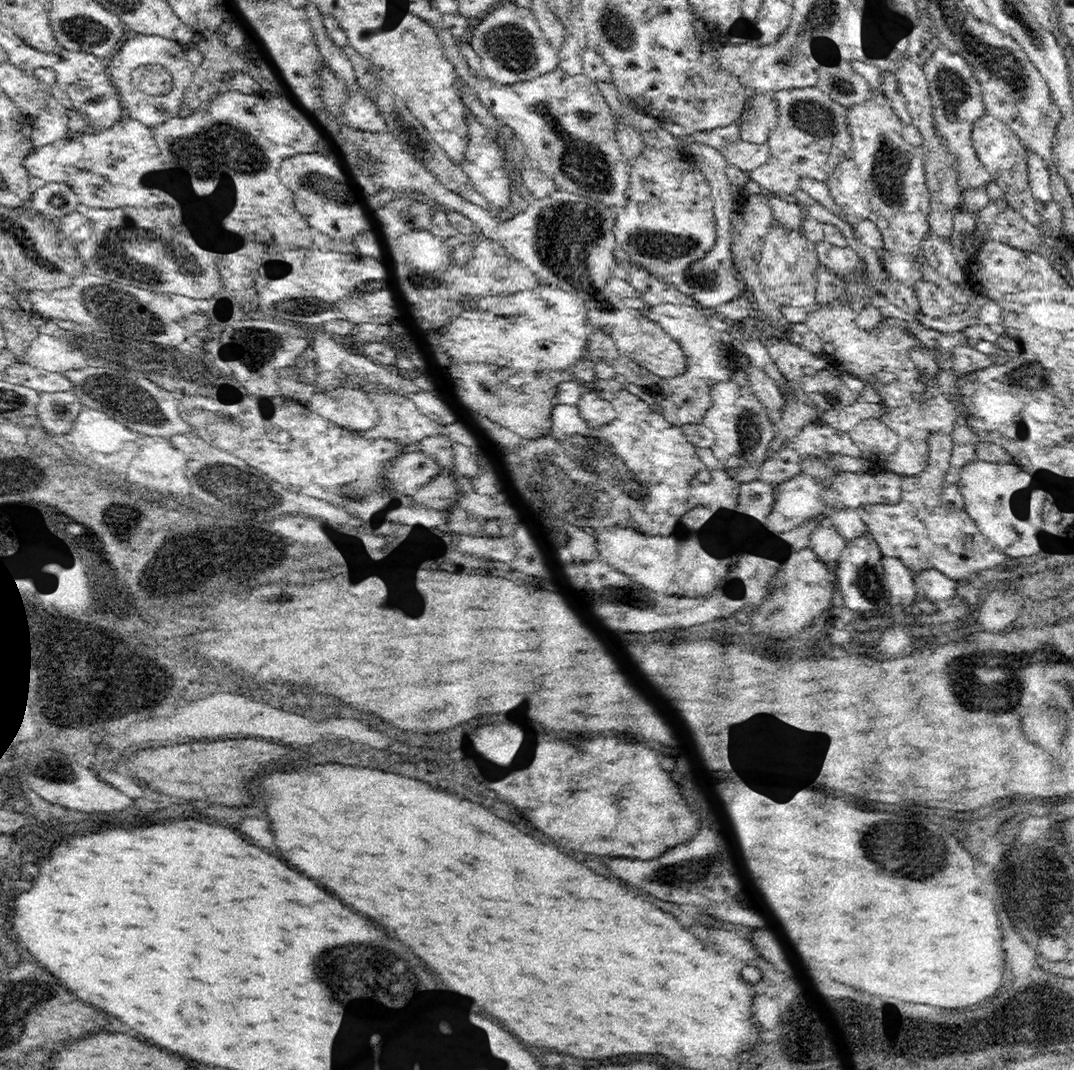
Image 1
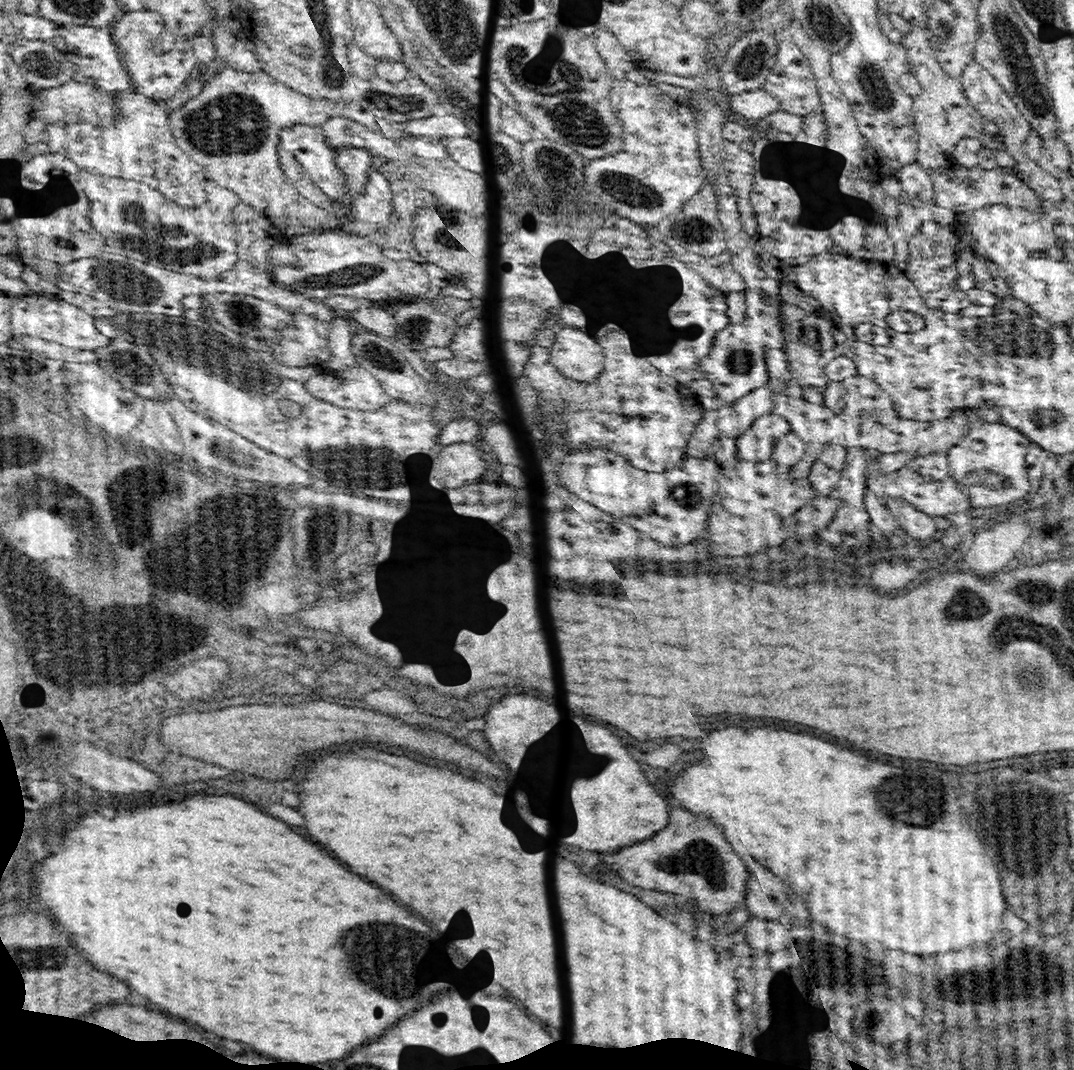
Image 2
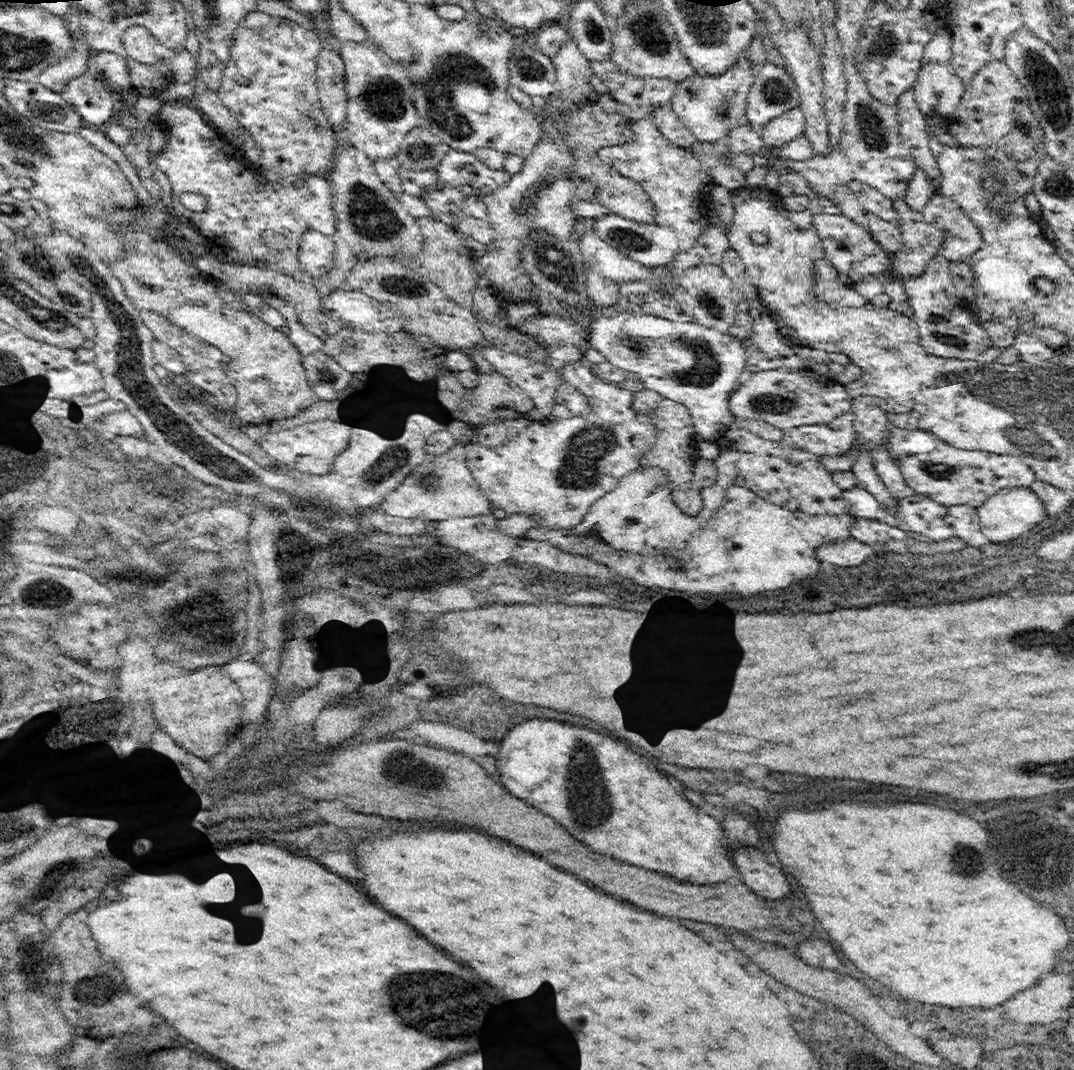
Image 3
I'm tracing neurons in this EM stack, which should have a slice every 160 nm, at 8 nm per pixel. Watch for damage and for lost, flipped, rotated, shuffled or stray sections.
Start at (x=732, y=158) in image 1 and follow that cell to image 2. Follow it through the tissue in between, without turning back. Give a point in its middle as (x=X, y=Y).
(x=758, y=104)

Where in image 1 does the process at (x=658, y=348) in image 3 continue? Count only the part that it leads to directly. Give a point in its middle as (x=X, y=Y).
(x=684, y=400)

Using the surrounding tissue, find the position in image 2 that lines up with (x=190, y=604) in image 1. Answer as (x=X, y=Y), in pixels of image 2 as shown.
(x=194, y=572)

